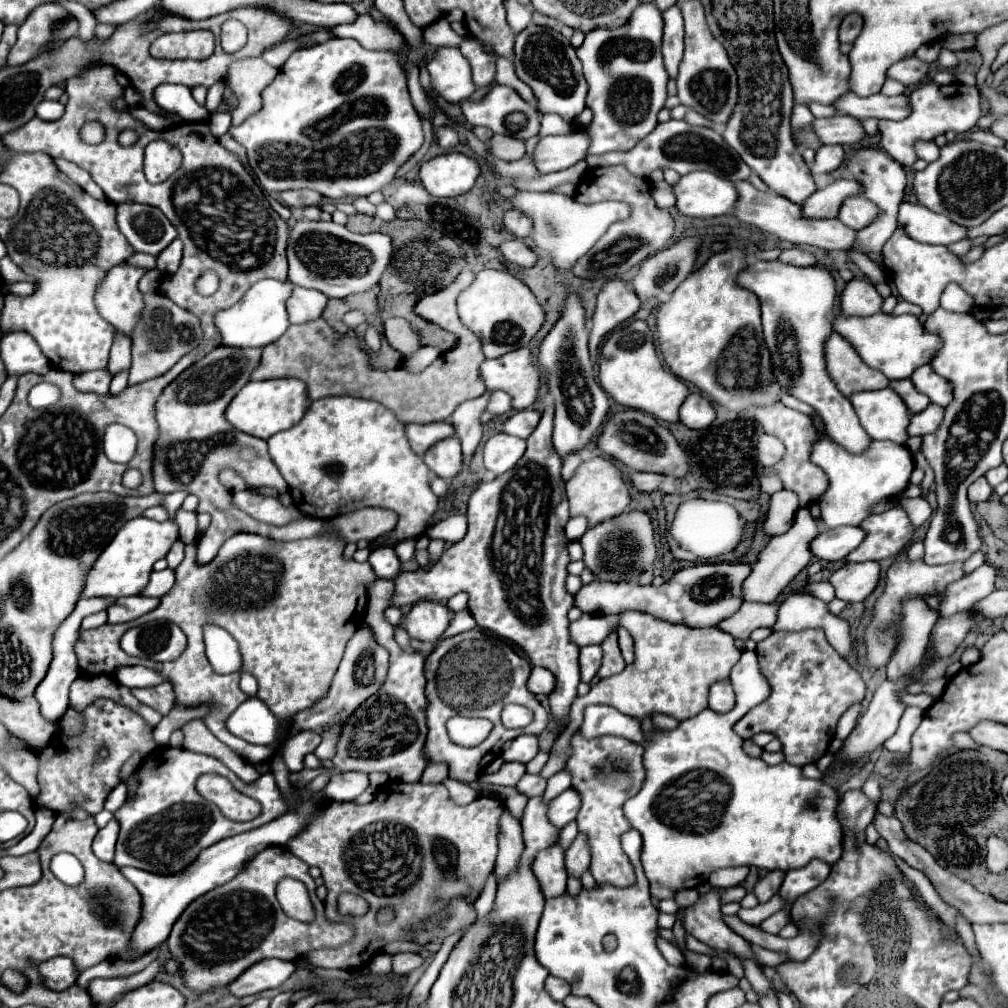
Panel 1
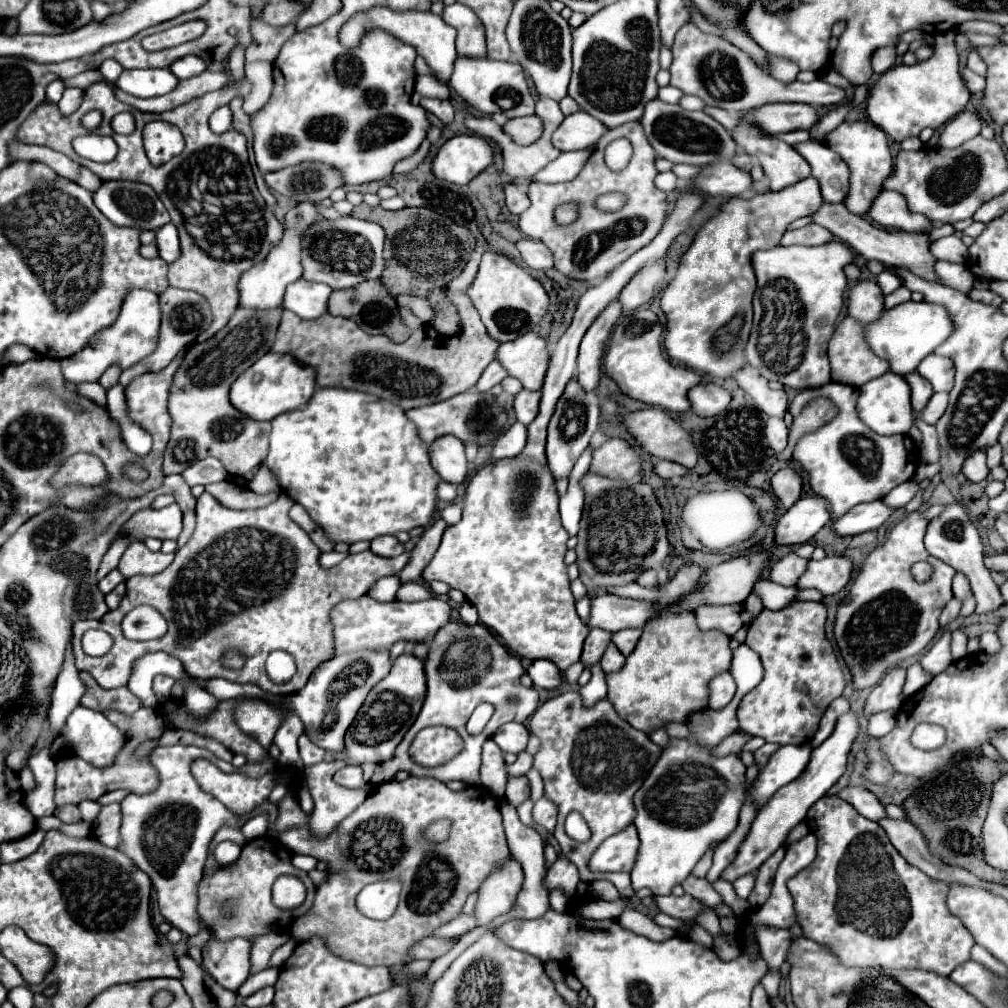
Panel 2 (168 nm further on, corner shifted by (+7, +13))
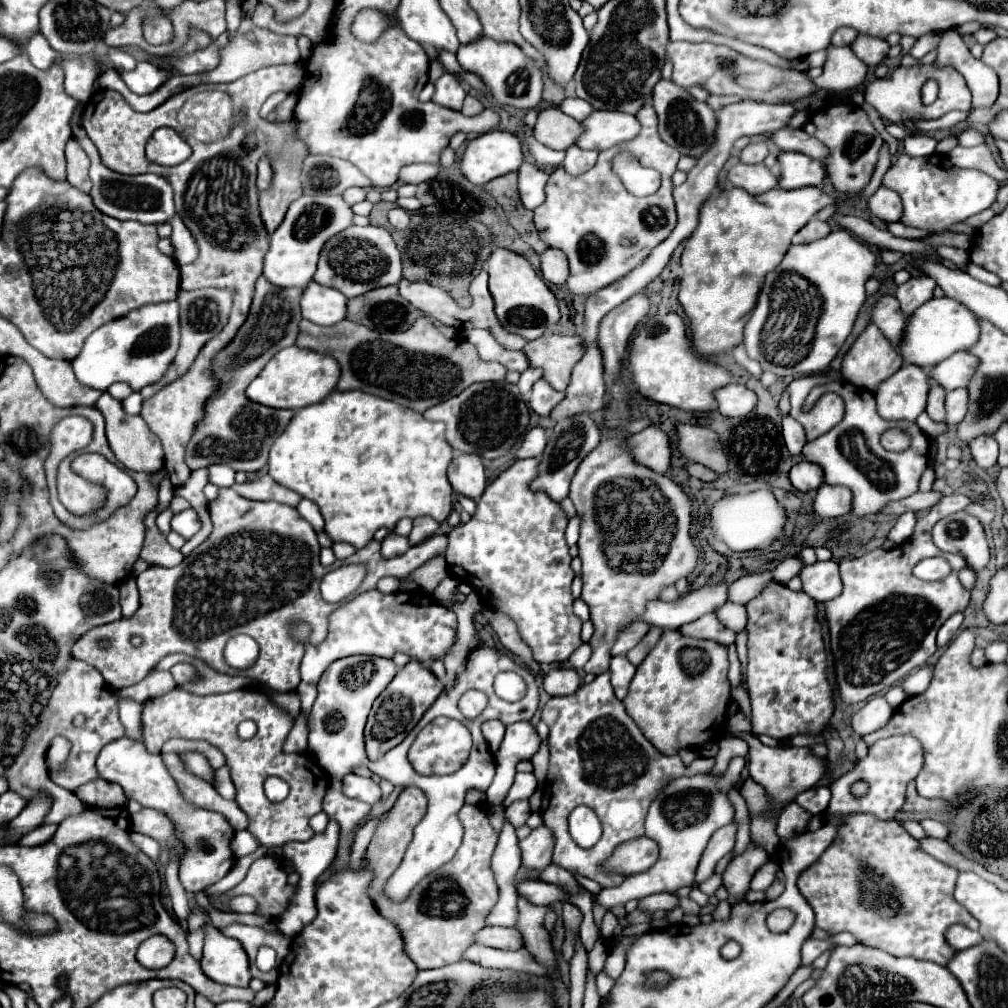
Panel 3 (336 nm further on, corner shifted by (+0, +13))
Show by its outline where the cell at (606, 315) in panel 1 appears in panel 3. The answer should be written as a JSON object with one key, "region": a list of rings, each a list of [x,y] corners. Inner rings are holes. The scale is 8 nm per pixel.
{"region":[[[590,345],[586,349],[586,355],[572,371],[572,381],[566,389],[566,397],[554,411],[550,413],[550,419],[566,419],[570,415],[580,413],[594,413],[604,407],[604,367],[602,367],[602,355],[596,345]]]}

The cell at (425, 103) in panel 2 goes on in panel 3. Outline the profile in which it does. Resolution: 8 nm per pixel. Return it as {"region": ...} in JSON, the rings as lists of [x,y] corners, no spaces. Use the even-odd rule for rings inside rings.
{"region":[[[444,73],[436,83],[436,93],[432,97],[434,103],[440,103],[444,107],[450,107],[450,109],[462,109],[462,101],[466,97],[466,91],[462,89],[462,85],[458,83],[458,79],[452,75],[452,73]]]}

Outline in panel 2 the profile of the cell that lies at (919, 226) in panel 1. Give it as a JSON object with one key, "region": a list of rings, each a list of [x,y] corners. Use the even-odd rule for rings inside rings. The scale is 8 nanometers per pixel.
{"region":[[[881,191],[871,205],[869,217],[879,223],[881,227],[893,225],[903,231],[931,231],[931,219],[925,215],[915,215],[909,211],[907,201],[897,191]]]}

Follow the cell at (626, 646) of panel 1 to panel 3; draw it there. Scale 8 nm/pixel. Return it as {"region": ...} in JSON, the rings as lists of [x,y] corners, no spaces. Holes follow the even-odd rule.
{"region":[[[658,627],[650,629],[650,633],[648,633],[634,649],[630,649],[630,651],[626,653],[626,659],[628,659],[630,663],[634,663],[634,665],[640,665],[640,663],[644,661],[644,657],[650,653],[650,649],[658,643],[660,635],[662,635],[662,629],[658,629]]]}

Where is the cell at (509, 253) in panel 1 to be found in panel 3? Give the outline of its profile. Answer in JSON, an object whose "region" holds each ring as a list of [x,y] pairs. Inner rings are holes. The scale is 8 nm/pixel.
{"region":[[[546,249],[540,255],[540,271],[546,281],[554,285],[564,285],[570,275],[566,255],[560,249]]]}

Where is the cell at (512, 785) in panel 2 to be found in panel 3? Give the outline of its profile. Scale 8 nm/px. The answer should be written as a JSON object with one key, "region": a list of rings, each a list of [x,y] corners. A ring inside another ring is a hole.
{"region":[[[526,799],[526,801],[516,801],[516,803],[512,803],[512,805],[506,809],[506,821],[508,821],[514,829],[522,827],[528,817],[530,817],[528,799]]]}

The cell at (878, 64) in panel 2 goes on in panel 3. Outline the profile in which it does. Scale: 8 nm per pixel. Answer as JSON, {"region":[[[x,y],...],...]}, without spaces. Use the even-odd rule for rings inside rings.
{"region":[[[858,35],[854,43],[850,43],[850,49],[858,59],[862,59],[868,67],[878,67],[882,59],[888,55],[890,45],[884,39],[870,37],[870,35]]]}

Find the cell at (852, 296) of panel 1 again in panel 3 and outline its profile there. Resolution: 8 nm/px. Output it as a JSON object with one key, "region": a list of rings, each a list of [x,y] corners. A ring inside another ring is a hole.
{"region":[[[882,297],[874,311],[872,311],[872,323],[884,333],[884,337],[892,343],[892,345],[900,345],[900,341],[904,339],[904,327],[906,327],[908,317],[900,311],[900,303],[896,301],[896,297]]]}

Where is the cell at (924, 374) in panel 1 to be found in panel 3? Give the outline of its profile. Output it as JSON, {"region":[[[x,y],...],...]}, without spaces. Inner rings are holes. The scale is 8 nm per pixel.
{"region":[[[958,351],[948,359],[944,359],[942,363],[938,363],[930,371],[930,377],[946,389],[958,389],[970,383],[976,367],[978,367],[978,357],[974,357],[968,351]]]}

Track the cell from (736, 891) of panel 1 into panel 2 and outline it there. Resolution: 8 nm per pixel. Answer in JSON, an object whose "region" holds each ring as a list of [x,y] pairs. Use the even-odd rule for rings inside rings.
{"region":[[[847,711],[845,715],[841,715],[837,719],[835,731],[829,735],[829,739],[825,739],[817,749],[813,749],[807,769],[795,781],[781,787],[773,795],[773,799],[765,807],[761,807],[757,811],[757,817],[755,817],[755,821],[751,825],[751,831],[747,835],[747,839],[743,841],[743,845],[741,845],[741,849],[737,853],[737,859],[723,871],[723,879],[733,883],[735,879],[739,879],[743,875],[755,873],[765,863],[765,859],[771,857],[775,853],[775,849],[779,849],[785,843],[791,829],[805,819],[809,807],[815,805],[821,797],[825,797],[829,787],[833,783],[837,783],[837,779],[845,773],[847,757],[849,757],[851,745],[855,743],[857,735],[859,735],[859,713]]]}

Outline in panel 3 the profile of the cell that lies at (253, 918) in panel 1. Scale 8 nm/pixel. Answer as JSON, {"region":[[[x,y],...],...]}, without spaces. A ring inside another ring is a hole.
{"region":[[[266,855],[252,863],[246,879],[238,887],[230,889],[228,895],[252,895],[260,905],[260,915],[278,917],[294,895],[294,887],[286,883],[286,873],[282,871],[280,863]]]}

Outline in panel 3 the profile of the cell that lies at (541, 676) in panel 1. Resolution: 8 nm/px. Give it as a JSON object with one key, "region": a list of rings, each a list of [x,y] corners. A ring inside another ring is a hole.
{"region":[[[554,669],[544,677],[544,689],[548,695],[566,697],[580,689],[580,677],[574,669]]]}

